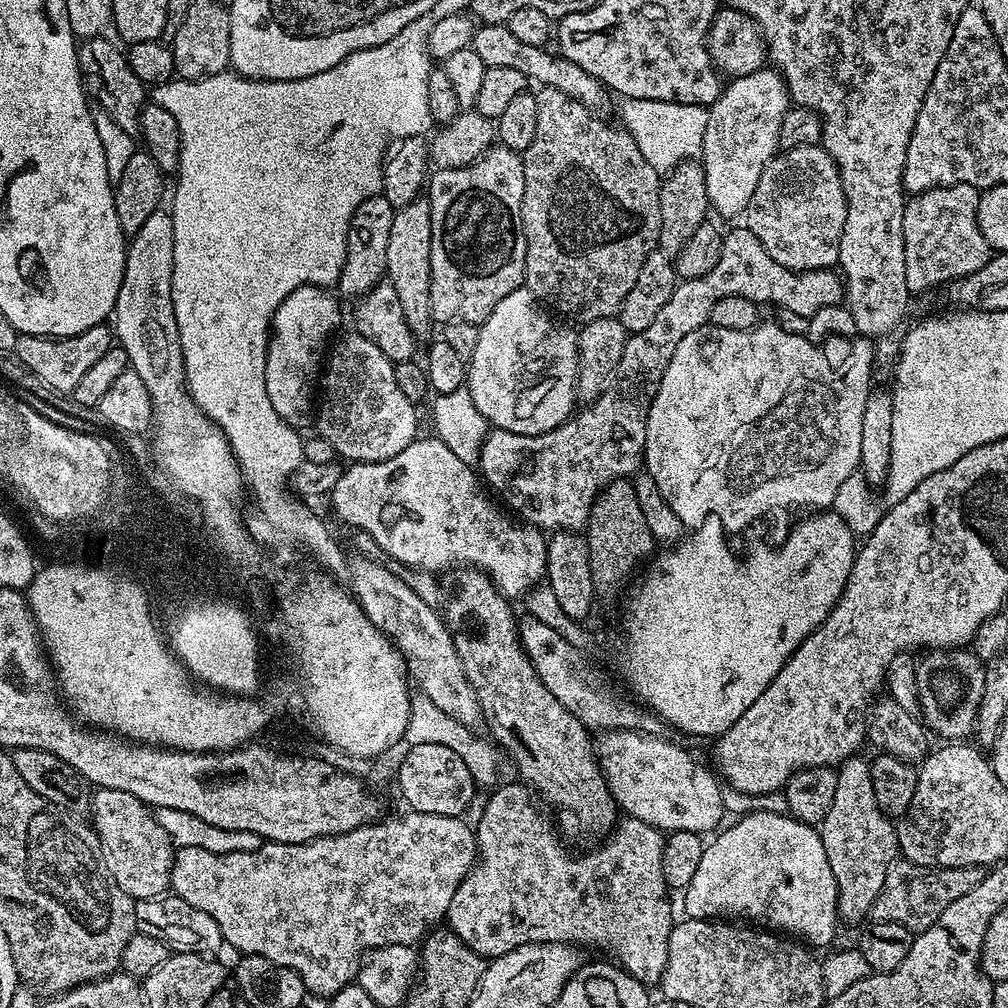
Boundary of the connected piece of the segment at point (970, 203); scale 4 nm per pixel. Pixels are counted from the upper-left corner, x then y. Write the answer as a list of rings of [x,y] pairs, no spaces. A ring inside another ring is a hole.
[[[965,184],[931,188],[917,192],[905,203],[902,230],[906,250],[906,286],[909,293],[947,286],[953,280],[982,270],[990,259],[990,249],[979,229],[978,204],[981,189]]]

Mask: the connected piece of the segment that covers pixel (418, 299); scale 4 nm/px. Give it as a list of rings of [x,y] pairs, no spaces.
[[[421,194],[414,202],[396,209],[394,223],[390,226],[390,242],[386,246],[386,278],[398,290],[406,326],[417,338],[424,338],[434,328],[430,310],[430,202]]]

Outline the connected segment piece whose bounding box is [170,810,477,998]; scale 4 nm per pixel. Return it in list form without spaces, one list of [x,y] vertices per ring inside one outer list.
[[[405,811],[405,816],[381,818],[371,824],[363,824],[361,828],[350,830],[337,836],[323,836],[305,844],[273,844],[261,843],[258,850],[235,852],[234,854],[214,854],[210,850],[197,848],[180,848],[172,861],[171,891],[181,896],[190,906],[198,906],[198,910],[206,910],[214,922],[218,922],[218,930],[224,935],[225,945],[230,949],[237,948],[237,953],[246,956],[270,958],[278,966],[286,966],[302,978],[305,989],[316,996],[331,998],[348,987],[357,979],[357,972],[366,953],[374,948],[394,946],[395,944],[419,945],[429,931],[435,929],[447,917],[450,898],[454,898],[454,890],[462,886],[462,878],[474,867],[476,854],[476,833],[458,816],[442,814],[426,814],[425,812]]]

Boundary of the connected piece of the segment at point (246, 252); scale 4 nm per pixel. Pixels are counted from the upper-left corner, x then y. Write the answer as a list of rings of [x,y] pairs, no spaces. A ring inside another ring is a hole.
[[[431,15],[420,16],[414,22],[410,22],[410,26],[406,26],[398,34],[394,34],[394,38],[390,38],[386,42],[382,42],[373,48],[358,50],[354,54],[347,56],[342,62],[338,62],[338,66],[334,66],[322,74],[310,74],[310,78],[298,78],[297,80],[251,80],[245,76],[239,76],[238,73],[234,71],[225,70],[219,72],[218,74],[214,74],[213,76],[202,78],[201,80],[181,80],[179,78],[173,78],[169,80],[167,84],[158,84],[151,89],[151,103],[162,106],[166,110],[170,110],[170,114],[174,114],[174,122],[178,122],[178,134],[182,138],[196,136],[196,141],[194,141],[192,144],[192,148],[196,152],[188,152],[188,150],[181,151],[180,166],[174,173],[174,179],[176,179],[176,193],[173,194],[172,205],[170,205],[172,221],[174,222],[174,274],[172,275],[172,305],[174,306],[174,318],[178,322],[178,338],[180,339],[180,346],[182,348],[184,384],[188,388],[189,394],[192,396],[192,401],[197,404],[205,414],[208,415],[209,420],[215,422],[216,425],[218,425],[218,427],[224,431],[224,436],[226,439],[228,439],[228,444],[230,447],[232,447],[232,452],[236,456],[236,461],[240,463],[240,470],[244,473],[244,477],[249,485],[260,485],[262,482],[267,482],[267,486],[269,486],[269,488],[275,489],[277,486],[277,480],[284,479],[286,474],[291,476],[292,473],[295,472],[297,466],[304,463],[304,440],[302,439],[301,433],[297,431],[297,429],[293,428],[288,421],[284,420],[278,414],[278,410],[274,410],[274,406],[270,402],[270,394],[266,394],[266,354],[268,353],[268,338],[270,335],[270,329],[272,327],[272,316],[278,310],[278,306],[282,306],[284,299],[287,298],[287,296],[289,296],[296,288],[303,286],[303,284],[315,284],[316,287],[325,290],[339,285],[340,275],[344,269],[344,263],[346,262],[346,238],[348,237],[350,218],[354,214],[354,210],[358,210],[358,206],[361,204],[361,202],[364,200],[369,200],[372,196],[381,195],[384,187],[384,170],[382,165],[386,159],[386,153],[389,151],[390,145],[393,142],[405,140],[408,136],[423,137],[425,133],[429,131],[430,125],[433,123],[433,121],[426,96],[427,78],[430,71],[430,58],[427,54],[427,46],[428,35],[430,34],[433,23],[434,20]]]

